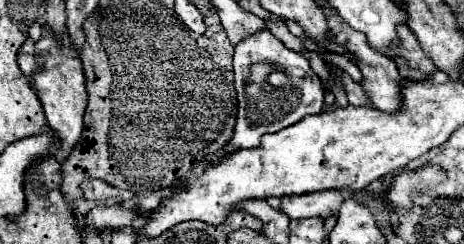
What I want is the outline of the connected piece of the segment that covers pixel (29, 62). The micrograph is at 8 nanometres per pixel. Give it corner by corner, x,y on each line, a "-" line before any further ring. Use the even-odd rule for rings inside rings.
28,38
24,42
24,46
20,48
18,52
18,64
20,64
20,70
28,76
28,74
34,74
36,70
40,70
40,62
36,60
36,50
34,50
34,42
32,38

